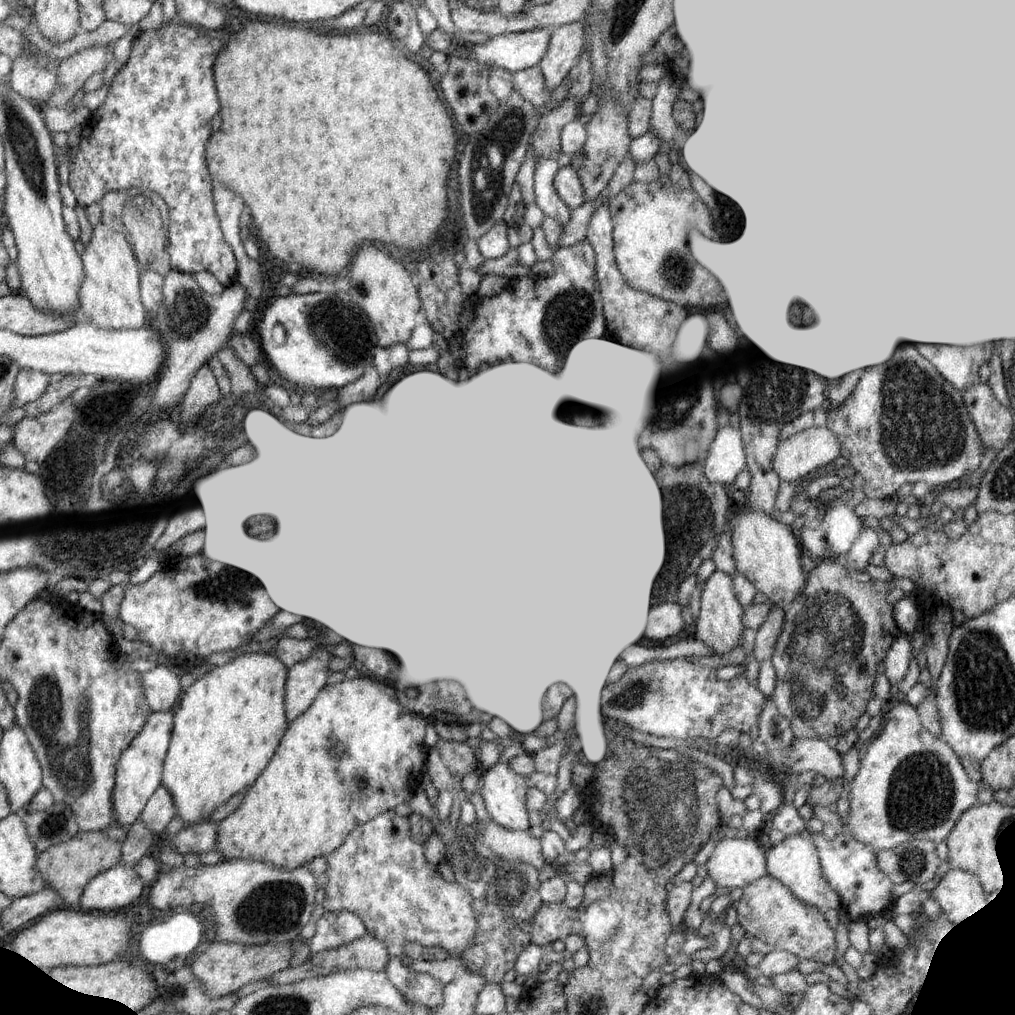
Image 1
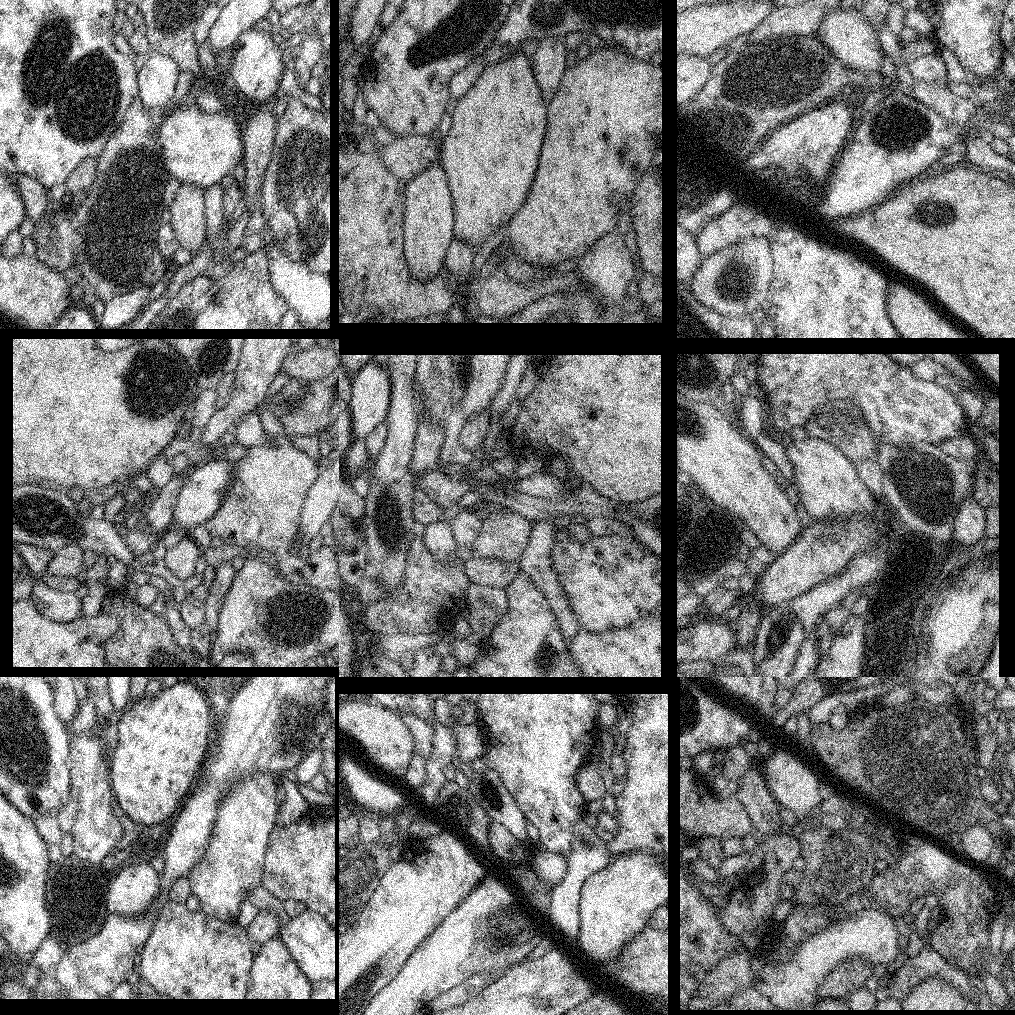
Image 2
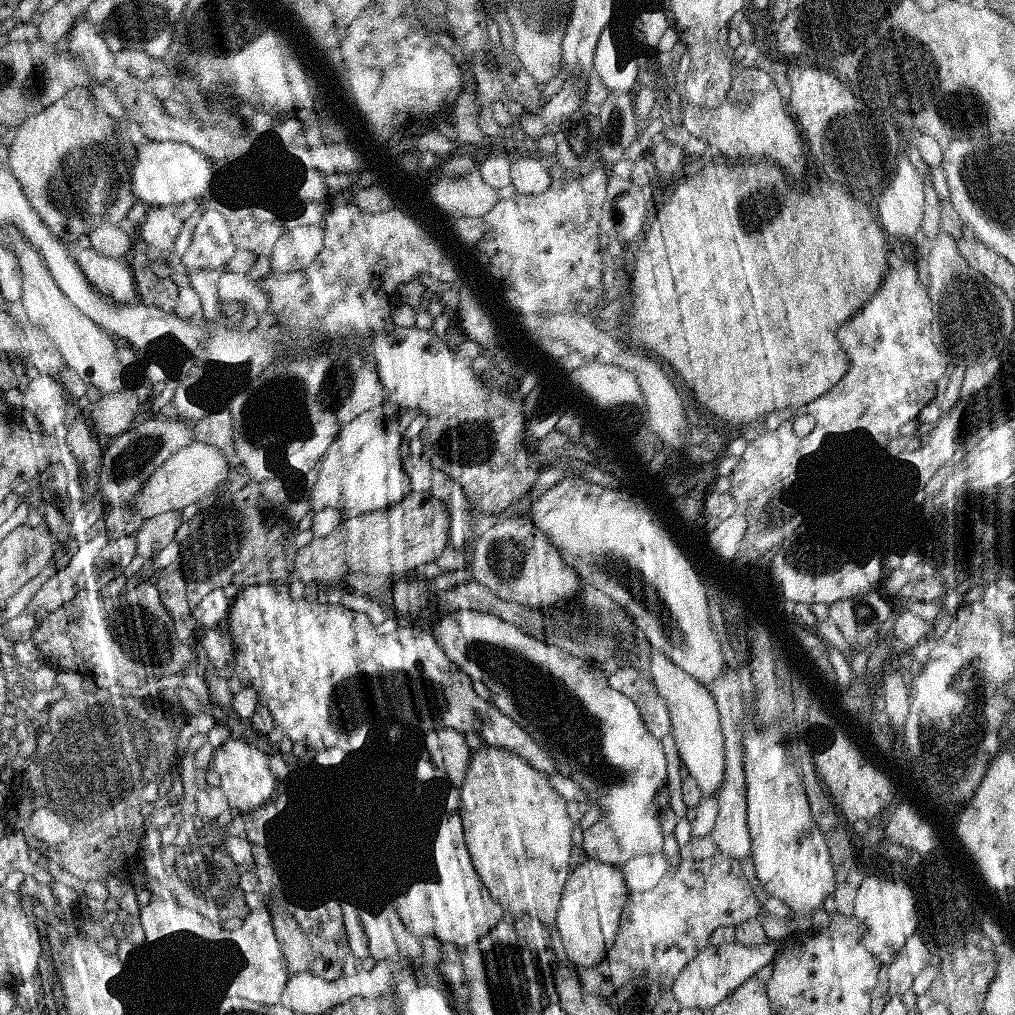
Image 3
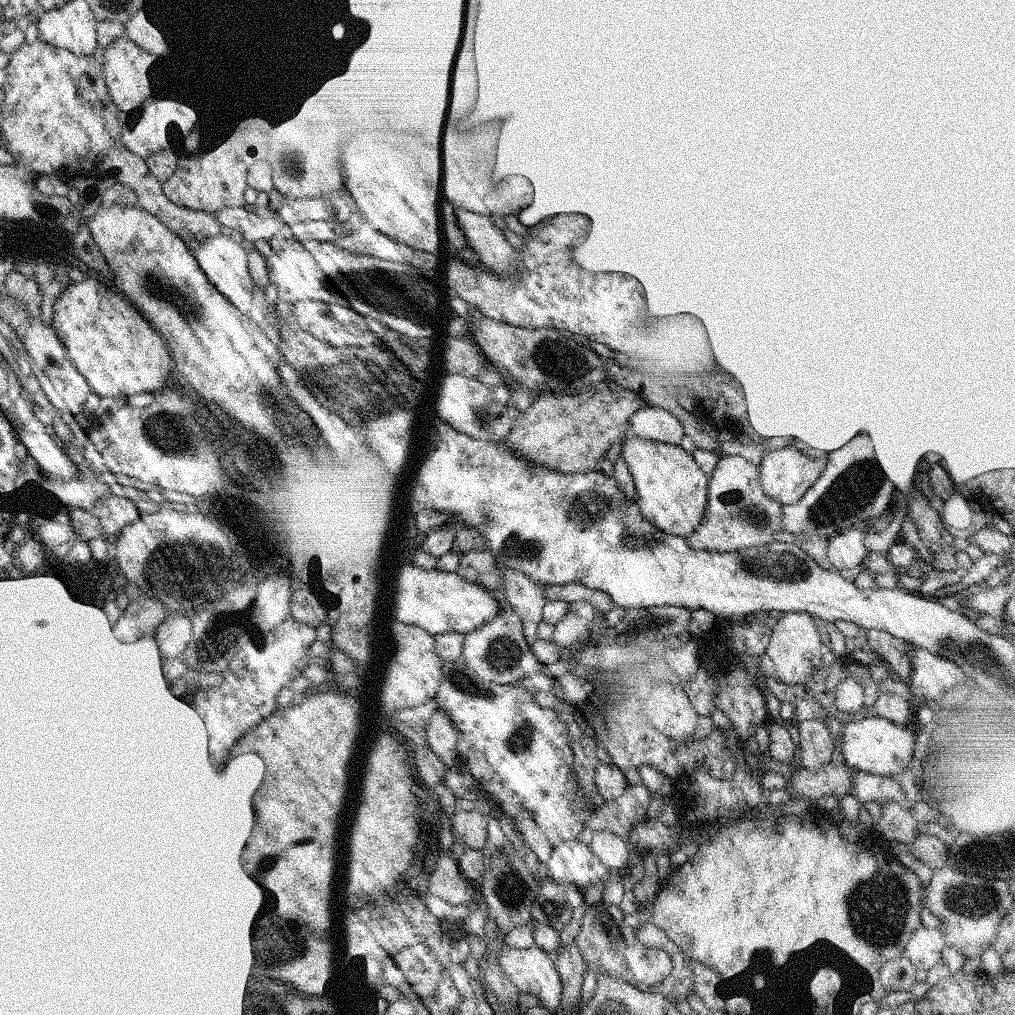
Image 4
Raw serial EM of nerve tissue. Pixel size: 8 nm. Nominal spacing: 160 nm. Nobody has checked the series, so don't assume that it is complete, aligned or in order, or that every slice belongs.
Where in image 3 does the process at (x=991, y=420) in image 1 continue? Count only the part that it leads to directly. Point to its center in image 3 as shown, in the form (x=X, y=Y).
(x=10, y=274)

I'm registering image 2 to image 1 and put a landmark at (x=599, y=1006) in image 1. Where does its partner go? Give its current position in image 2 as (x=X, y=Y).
(x=979, y=949)

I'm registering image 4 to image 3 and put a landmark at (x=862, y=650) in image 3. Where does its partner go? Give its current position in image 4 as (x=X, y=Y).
(x=88, y=468)

